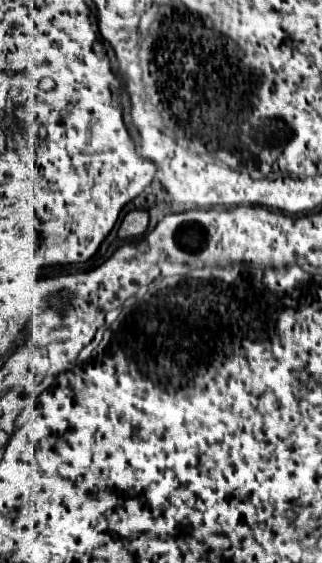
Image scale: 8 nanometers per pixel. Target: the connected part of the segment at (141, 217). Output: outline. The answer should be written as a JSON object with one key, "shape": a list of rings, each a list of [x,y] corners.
{"shape":[[[129,211],[129,213],[123,217],[117,235],[119,235],[121,239],[139,237],[139,235],[145,233],[147,223],[149,223],[149,215],[147,215],[147,211]]]}

